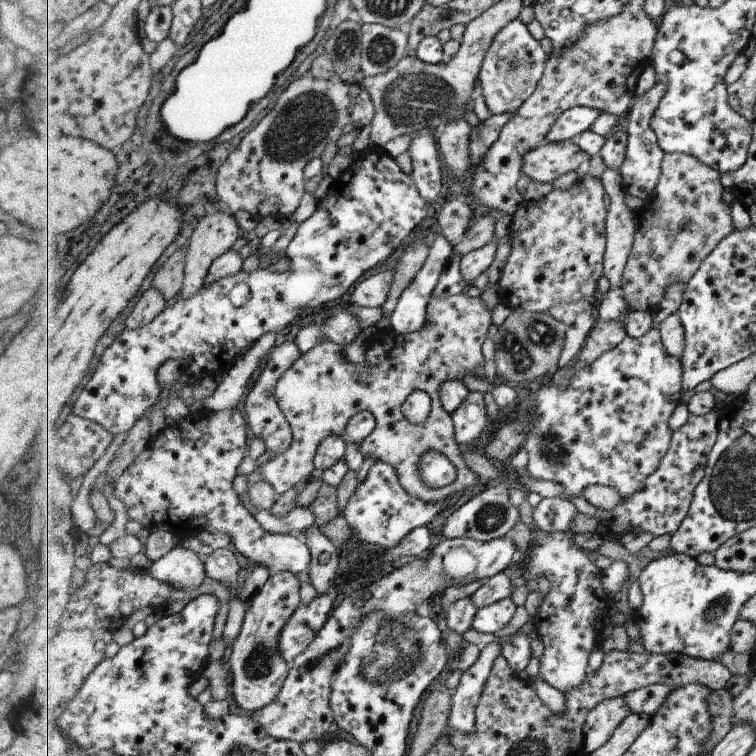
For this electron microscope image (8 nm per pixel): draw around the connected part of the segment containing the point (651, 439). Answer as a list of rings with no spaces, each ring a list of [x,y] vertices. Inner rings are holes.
[[[655,326],[651,329],[651,332],[645,334],[641,338],[633,338],[631,336],[625,337],[625,340],[621,342],[616,349],[610,350],[608,353],[603,354],[597,362],[592,362],[591,366],[585,366],[581,370],[577,370],[567,388],[561,388],[557,386],[555,382],[548,382],[543,386],[537,388],[537,396],[535,396],[535,406],[531,408],[531,430],[529,430],[529,438],[525,440],[523,448],[528,452],[529,462],[525,467],[526,470],[531,472],[533,478],[541,478],[543,480],[553,480],[553,482],[559,482],[564,486],[563,498],[573,498],[573,496],[583,496],[585,494],[585,488],[591,486],[591,484],[602,484],[603,486],[611,486],[618,491],[618,494],[623,497],[632,497],[637,490],[644,488],[645,482],[648,480],[656,470],[660,469],[661,463],[668,453],[670,446],[672,445],[673,430],[669,428],[670,418],[679,404],[681,404],[681,398],[683,396],[683,365],[682,358],[672,356],[669,354],[669,350],[665,350],[665,344],[662,340],[662,334],[659,326]]]

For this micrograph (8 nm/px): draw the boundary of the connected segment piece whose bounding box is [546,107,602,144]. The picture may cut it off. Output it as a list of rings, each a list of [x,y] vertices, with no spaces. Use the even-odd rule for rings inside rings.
[[[572,107],[557,119],[547,135],[547,143],[573,141],[580,134],[589,130],[602,112],[589,107]]]

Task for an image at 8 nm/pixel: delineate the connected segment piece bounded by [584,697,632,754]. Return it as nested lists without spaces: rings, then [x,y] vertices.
[[[623,697],[607,698],[589,714],[584,724],[585,746],[587,754],[600,749],[621,726],[621,722],[632,710]]]

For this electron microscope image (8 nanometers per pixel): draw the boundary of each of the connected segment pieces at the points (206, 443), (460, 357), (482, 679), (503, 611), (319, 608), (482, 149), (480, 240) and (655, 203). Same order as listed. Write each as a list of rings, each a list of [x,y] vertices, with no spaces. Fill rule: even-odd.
[[[242,407],[235,410],[208,412],[201,409],[191,416],[167,425],[151,437],[150,444],[139,454],[115,485],[115,496],[124,504],[130,520],[149,530],[163,528],[178,535],[202,531],[229,534],[239,557],[267,566],[271,574],[283,571],[308,573],[312,551],[296,534],[267,532],[248,505],[245,496],[233,491],[237,468],[248,450],[248,420]]]
[[[465,292],[451,296],[451,298],[435,298],[435,296],[432,296],[428,306],[429,322],[426,322],[420,331],[403,336],[403,334],[397,334],[397,332],[387,328],[384,322],[378,324],[380,329],[377,334],[373,334],[373,338],[369,340],[369,346],[367,346],[367,362],[365,364],[349,362],[347,355],[344,353],[344,345],[336,342],[323,342],[308,353],[302,354],[294,366],[276,383],[277,400],[280,403],[281,410],[288,416],[288,420],[292,424],[293,444],[289,446],[287,452],[255,467],[257,472],[265,481],[270,482],[275,487],[279,496],[283,496],[287,490],[301,486],[307,481],[313,469],[316,468],[316,454],[319,445],[325,438],[331,436],[331,434],[343,437],[348,422],[356,414],[369,411],[376,418],[376,427],[373,434],[363,442],[361,450],[363,450],[364,455],[371,454],[371,457],[374,457],[376,461],[385,461],[393,465],[399,474],[401,484],[409,494],[414,493],[425,502],[443,502],[453,494],[463,492],[467,488],[477,490],[476,484],[483,487],[483,483],[479,481],[482,477],[465,464],[463,455],[459,451],[454,420],[452,414],[449,414],[448,410],[445,410],[442,405],[440,390],[441,386],[449,380],[459,380],[467,374],[476,374],[482,371],[482,366],[485,364],[483,344],[487,340],[489,326],[493,324],[491,311],[485,307],[480,296],[467,296]],[[417,390],[427,392],[432,398],[431,414],[423,424],[413,424],[403,414],[403,404]],[[431,450],[435,450],[439,454],[445,454],[458,470],[457,480],[449,486],[439,488],[439,490],[431,490],[419,474],[419,462]]]
[[[499,642],[483,647],[477,662],[462,674],[461,682],[454,692],[453,704],[447,727],[473,734],[477,730],[476,710],[483,696],[486,682],[493,672],[497,658],[502,654]]]
[[[511,597],[485,606],[477,611],[473,629],[483,632],[483,634],[492,632],[495,635],[495,632],[505,628],[513,620],[515,612],[517,612],[517,605]]]
[[[335,584],[327,594],[318,592],[319,596],[311,604],[301,606],[293,613],[280,638],[281,656],[285,662],[291,664],[316,640],[317,634],[330,619],[328,614],[334,610],[333,602],[338,591],[338,585]]]
[[[500,114],[491,115],[489,120],[483,120],[473,126],[472,129],[472,142],[471,142],[471,158],[473,164],[477,166],[482,162],[483,158],[488,155],[489,149],[495,141],[500,137],[503,127],[513,118],[515,114]]]
[[[480,213],[473,219],[471,230],[454,246],[454,253],[465,256],[473,250],[489,246],[496,237],[496,224],[491,216]]]
[[[665,153],[661,170],[661,180],[657,183],[655,192],[645,201],[647,208],[640,218],[640,227],[635,234],[635,246],[631,250],[623,276],[622,289],[625,291],[625,300],[633,310],[657,311],[669,286],[681,282],[688,283],[704,264],[705,258],[736,229],[732,206],[725,204],[724,194],[727,189],[718,170],[707,166],[693,154],[679,153]]]

